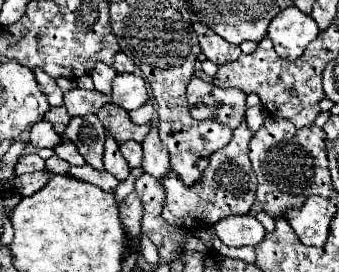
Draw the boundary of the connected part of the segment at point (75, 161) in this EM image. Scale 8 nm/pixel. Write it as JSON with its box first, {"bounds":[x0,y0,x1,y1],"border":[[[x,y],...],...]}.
{"bounds":[55,138,87,166],"border":[[[65,138],[63,144],[59,144],[59,146],[55,148],[55,154],[57,154],[59,158],[63,158],[65,162],[69,162],[71,166],[85,166],[85,164],[87,164],[85,158],[79,154],[77,146],[75,146],[71,140],[67,140],[67,138]]]}

